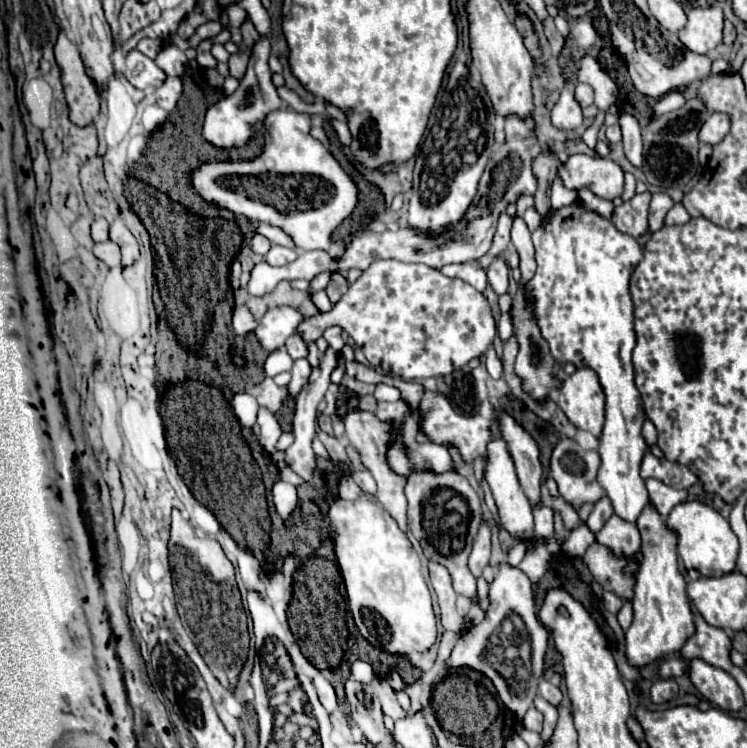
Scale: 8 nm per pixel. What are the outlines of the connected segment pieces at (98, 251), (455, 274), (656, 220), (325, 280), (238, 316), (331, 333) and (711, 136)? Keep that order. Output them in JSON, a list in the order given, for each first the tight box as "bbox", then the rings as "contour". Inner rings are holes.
[{"bbox":[95,240,121,266],"contour":[[[111,240],[107,242],[101,242],[101,244],[95,244],[95,256],[99,260],[103,260],[107,266],[119,266],[121,264],[121,252],[119,252],[119,246]]]},{"bbox":[441,260,487,292],"contour":[[[477,260],[463,262],[463,264],[447,264],[441,268],[441,272],[449,278],[461,278],[461,280],[469,282],[479,292],[483,292],[487,288],[487,272],[479,266]]]},{"bbox":[649,192,675,232],"contour":[[[663,192],[653,194],[651,208],[649,208],[649,230],[651,232],[655,232],[657,228],[663,226],[663,218],[669,212],[669,208],[673,208],[673,206],[675,206],[675,202],[671,200],[669,194],[663,194]]]},{"bbox":[309,272,333,294],"contour":[[[323,272],[323,274],[315,276],[315,278],[311,280],[311,286],[309,286],[311,294],[315,294],[315,292],[319,292],[319,290],[325,290],[325,286],[329,284],[329,278],[331,278],[331,274],[333,274],[333,272]]]},{"bbox":[233,304,257,336],"contour":[[[243,304],[233,312],[233,328],[239,336],[245,336],[247,332],[253,332],[257,326],[255,316],[249,312],[249,308]]]},{"bbox":[323,326,344,351],"contour":[[[339,326],[330,327],[325,330],[323,337],[327,340],[327,343],[334,350],[341,351],[344,346],[344,340],[342,337],[342,329]]]},{"bbox":[699,112,731,144],"contour":[[[711,112],[711,116],[707,118],[707,122],[701,126],[701,132],[699,132],[699,140],[703,144],[719,144],[725,134],[729,132],[731,128],[731,120],[729,120],[729,114],[723,114],[723,112]]]}]

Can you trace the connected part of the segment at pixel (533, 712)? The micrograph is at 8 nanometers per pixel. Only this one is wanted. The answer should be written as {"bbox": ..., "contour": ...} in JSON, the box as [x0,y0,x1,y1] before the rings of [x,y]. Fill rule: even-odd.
{"bbox":[523,708,543,732],"contour":[[[529,708],[525,718],[523,718],[523,726],[533,730],[533,732],[541,732],[541,726],[543,726],[543,714],[537,710],[537,708]]]}

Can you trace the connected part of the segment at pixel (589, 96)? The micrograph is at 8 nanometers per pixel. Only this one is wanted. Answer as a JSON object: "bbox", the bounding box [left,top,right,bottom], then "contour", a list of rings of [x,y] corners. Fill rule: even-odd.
{"bbox":[575,84,593,108],"contour":[[[577,84],[575,86],[575,100],[579,102],[581,108],[587,108],[593,104],[593,88],[589,84]]]}

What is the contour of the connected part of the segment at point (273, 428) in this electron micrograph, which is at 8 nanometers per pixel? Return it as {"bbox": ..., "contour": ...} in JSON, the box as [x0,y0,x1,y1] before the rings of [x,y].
{"bbox":[257,408,281,454],"contour":[[[261,408],[261,410],[259,410],[259,416],[257,416],[257,424],[261,426],[259,442],[263,444],[263,448],[265,448],[267,452],[273,454],[275,442],[277,442],[279,436],[281,436],[281,426],[279,426],[277,418],[275,418],[267,408]]]}

